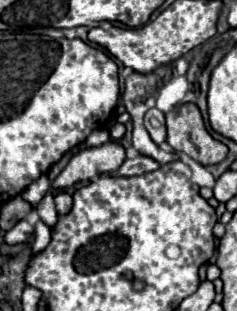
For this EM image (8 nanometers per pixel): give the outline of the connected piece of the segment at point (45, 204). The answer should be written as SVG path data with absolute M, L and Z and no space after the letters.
M50 188L46 194L44 194L44 198L38 202L38 216L42 218L42 222L44 224L48 224L48 226L54 226L56 224L56 216L58 216L58 212L56 212L56 206L54 206L54 190Z

